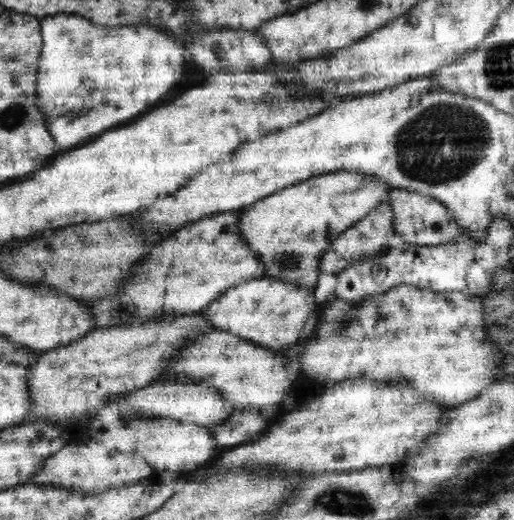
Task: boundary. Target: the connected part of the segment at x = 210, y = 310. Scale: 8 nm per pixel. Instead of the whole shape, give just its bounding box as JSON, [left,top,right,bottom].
[203,277,318,349]

